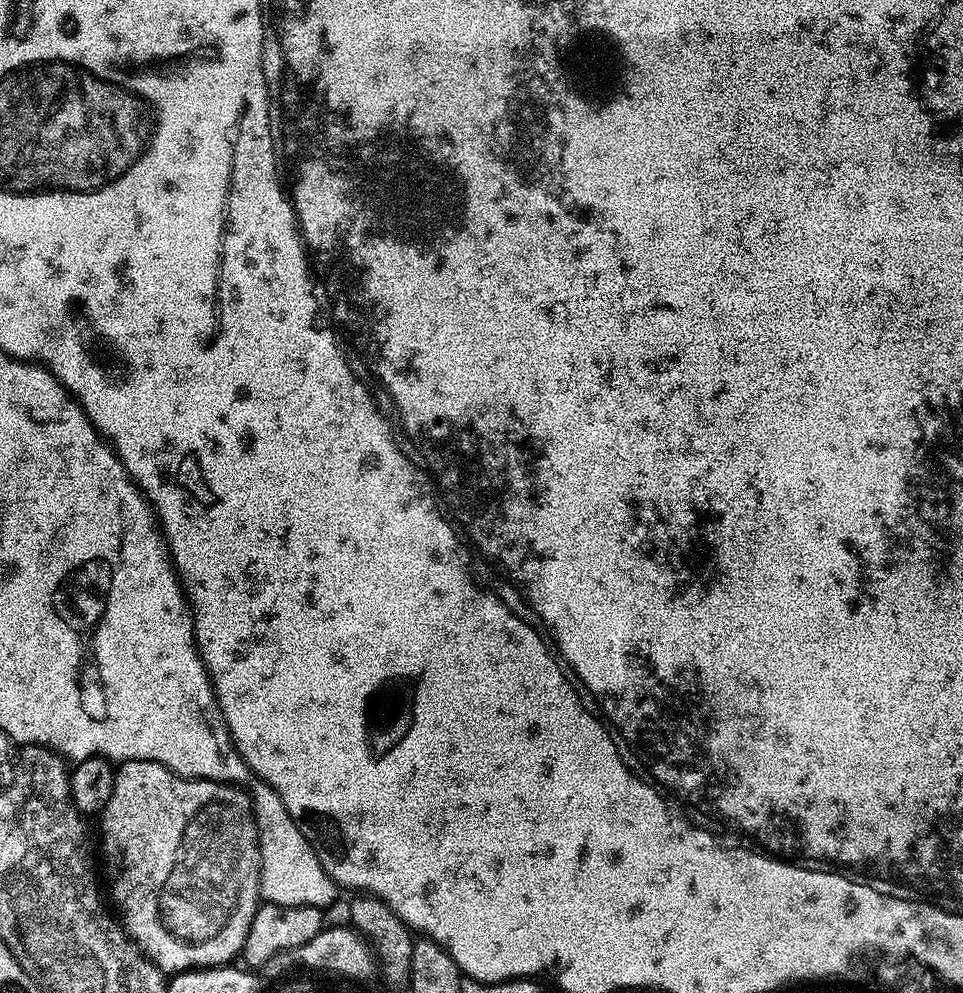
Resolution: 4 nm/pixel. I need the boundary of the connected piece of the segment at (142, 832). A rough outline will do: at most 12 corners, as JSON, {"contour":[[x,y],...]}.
{"contour":[[125,760],[106,892],[165,974],[228,966],[262,903],[252,797]]}

